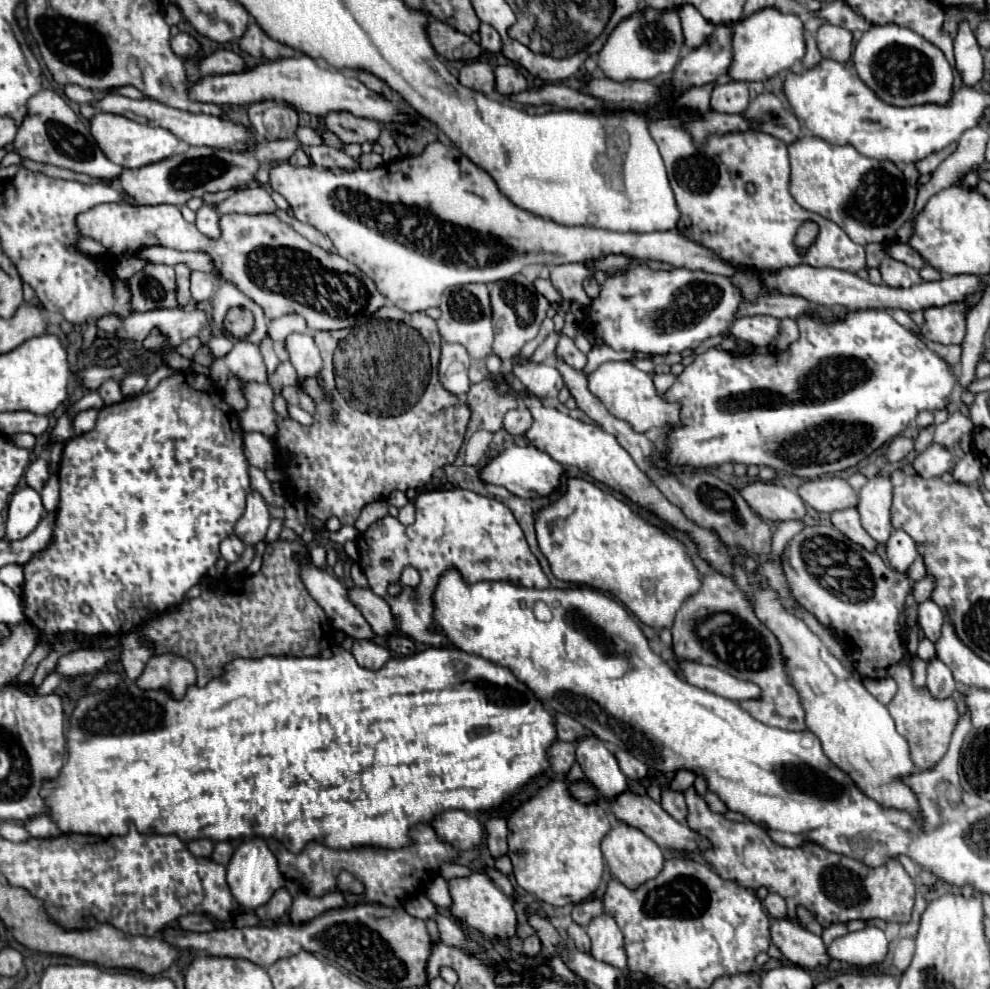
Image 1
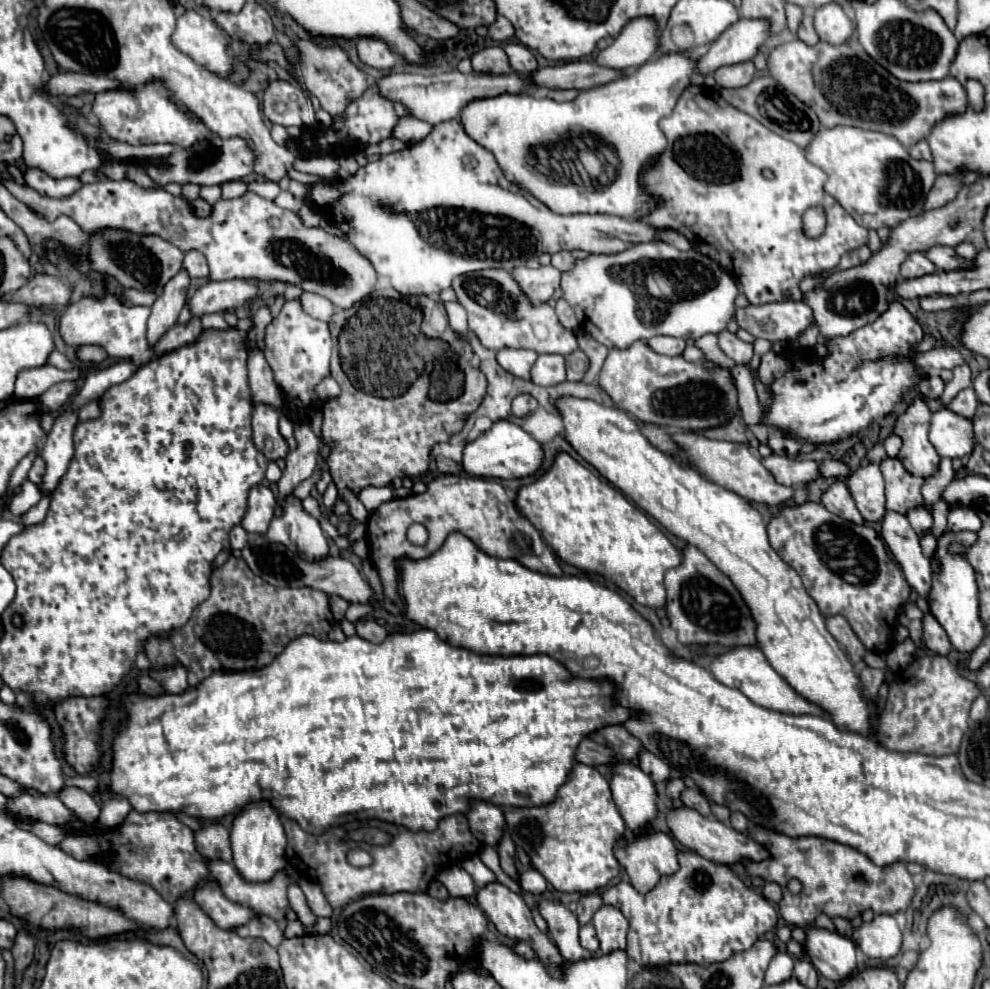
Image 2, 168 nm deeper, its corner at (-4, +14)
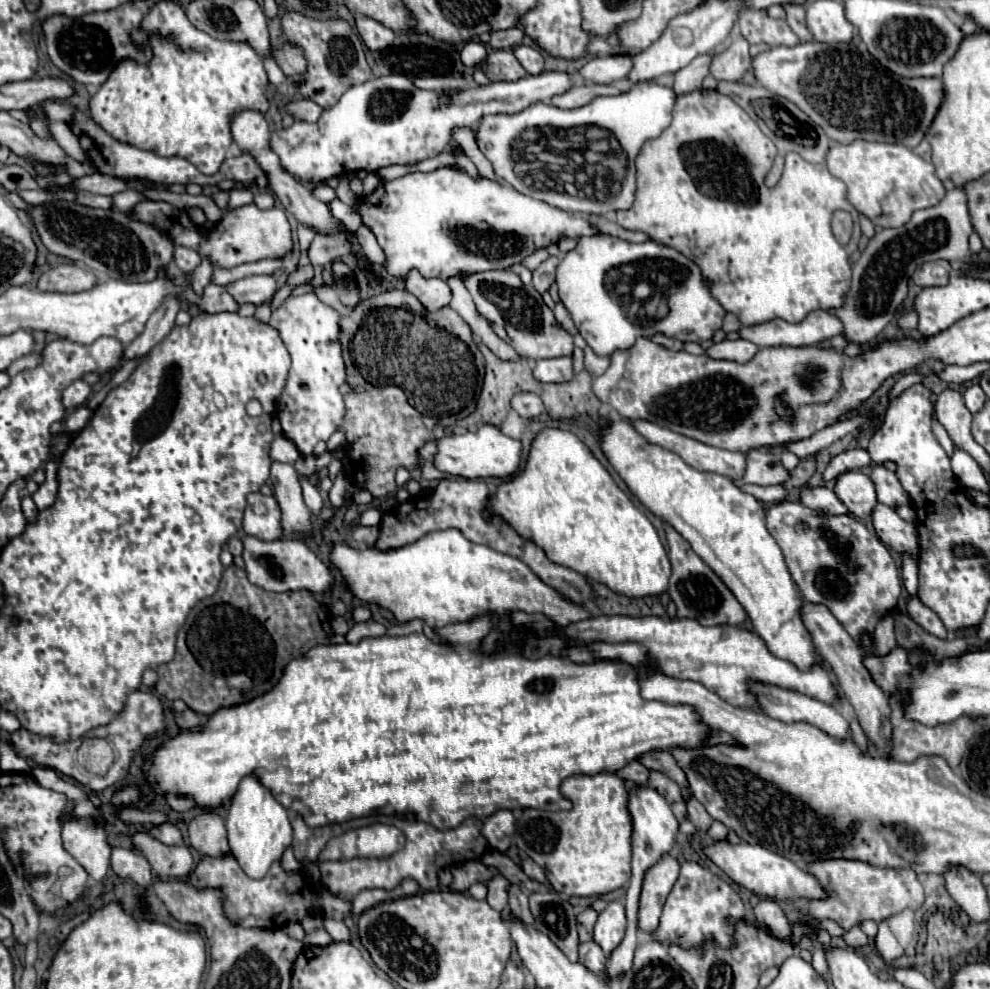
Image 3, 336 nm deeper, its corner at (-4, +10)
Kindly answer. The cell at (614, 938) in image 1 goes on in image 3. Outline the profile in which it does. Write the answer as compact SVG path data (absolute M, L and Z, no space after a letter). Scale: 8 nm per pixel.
M609 902L607 908L599 914L595 924L595 942L609 956L623 940L625 934L625 908L619 902Z

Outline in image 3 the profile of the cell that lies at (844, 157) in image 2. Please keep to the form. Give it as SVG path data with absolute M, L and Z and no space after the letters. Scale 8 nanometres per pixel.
M863 142L833 144L827 152L827 168L847 184L849 202L877 226L903 226L911 214L939 204L945 196L943 182L935 176L935 166L903 144Z

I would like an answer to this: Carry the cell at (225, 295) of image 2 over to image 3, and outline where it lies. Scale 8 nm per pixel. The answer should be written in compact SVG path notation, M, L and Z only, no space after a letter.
M249 276L249 278L241 278L237 282L229 284L229 290L233 294L233 298L239 304L265 304L271 302L275 290L277 290L277 282L273 276Z

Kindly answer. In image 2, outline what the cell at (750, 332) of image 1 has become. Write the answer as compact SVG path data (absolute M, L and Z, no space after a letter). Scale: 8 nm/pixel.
M769 302L763 306L745 306L745 308L737 308L735 320L739 324L739 328L751 332L755 338L765 338L769 342L781 342L781 340L791 340L797 338L813 320L811 308L803 302Z

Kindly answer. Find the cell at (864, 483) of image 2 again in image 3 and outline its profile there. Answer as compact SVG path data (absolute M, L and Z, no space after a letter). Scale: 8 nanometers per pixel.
M851 470L837 476L833 492L847 506L847 510L857 518L871 516L871 510L877 502L875 486L871 478L859 470Z

